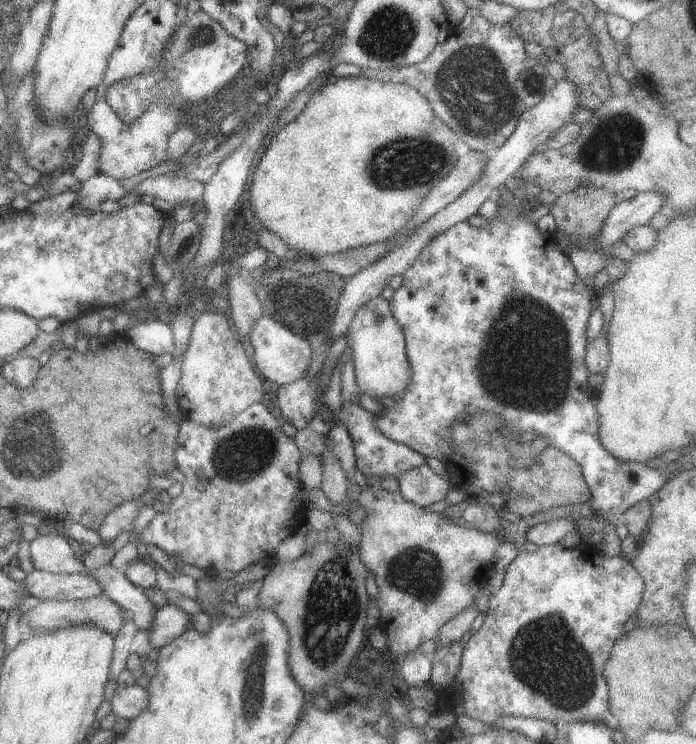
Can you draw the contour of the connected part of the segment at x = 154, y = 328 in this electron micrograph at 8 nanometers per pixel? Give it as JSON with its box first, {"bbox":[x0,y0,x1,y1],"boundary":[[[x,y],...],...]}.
{"bbox":[121,319,173,356],"boundary":[[[157,319],[143,322],[141,325],[129,326],[121,338],[129,339],[135,348],[154,356],[159,354],[171,355],[173,352],[171,327]]]}

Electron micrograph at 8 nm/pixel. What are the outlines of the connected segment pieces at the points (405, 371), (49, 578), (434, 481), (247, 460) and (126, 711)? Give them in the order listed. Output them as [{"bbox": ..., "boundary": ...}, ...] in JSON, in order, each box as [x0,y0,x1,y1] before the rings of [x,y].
[{"bbox":[345,296,411,398],"boundary":[[[375,296],[367,300],[365,305],[359,306],[347,326],[345,336],[347,354],[353,362],[355,383],[361,394],[367,394],[371,398],[393,398],[407,388],[411,372],[404,348],[404,336],[401,327],[389,312],[388,300]]]},{"bbox":[20,569,101,600],"boundary":[[[33,569],[20,580],[23,590],[31,599],[49,600],[86,600],[101,594],[99,582],[87,574],[55,574]]]},{"bbox":[397,464,449,507],"boundary":[[[426,464],[407,470],[397,479],[397,483],[397,492],[401,498],[420,507],[439,506],[449,490],[443,477]]]},{"bbox":[128,400,304,576],"boundary":[[[261,400],[219,428],[195,426],[182,419],[174,442],[175,467],[182,477],[181,492],[171,498],[167,510],[157,511],[139,534],[129,534],[128,541],[134,545],[157,546],[167,554],[175,554],[184,564],[221,576],[236,574],[249,564],[270,561],[279,542],[300,528],[304,513],[293,500],[301,483],[297,473],[301,452],[293,438],[279,431],[279,424],[279,418]]]},{"bbox":[109,686,147,720],"boundary":[[[118,686],[109,698],[109,712],[116,718],[131,720],[139,716],[147,706],[147,690],[134,686]]]}]

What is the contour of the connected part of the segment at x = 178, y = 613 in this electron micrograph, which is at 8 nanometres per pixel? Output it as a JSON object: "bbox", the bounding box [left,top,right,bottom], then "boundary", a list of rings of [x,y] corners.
{"bbox":[145,603,191,649],"boundary":[[[169,603],[155,610],[155,616],[153,616],[149,628],[145,630],[145,638],[147,638],[149,646],[158,649],[171,642],[179,634],[183,634],[191,624],[189,617],[190,615],[179,607]]]}

